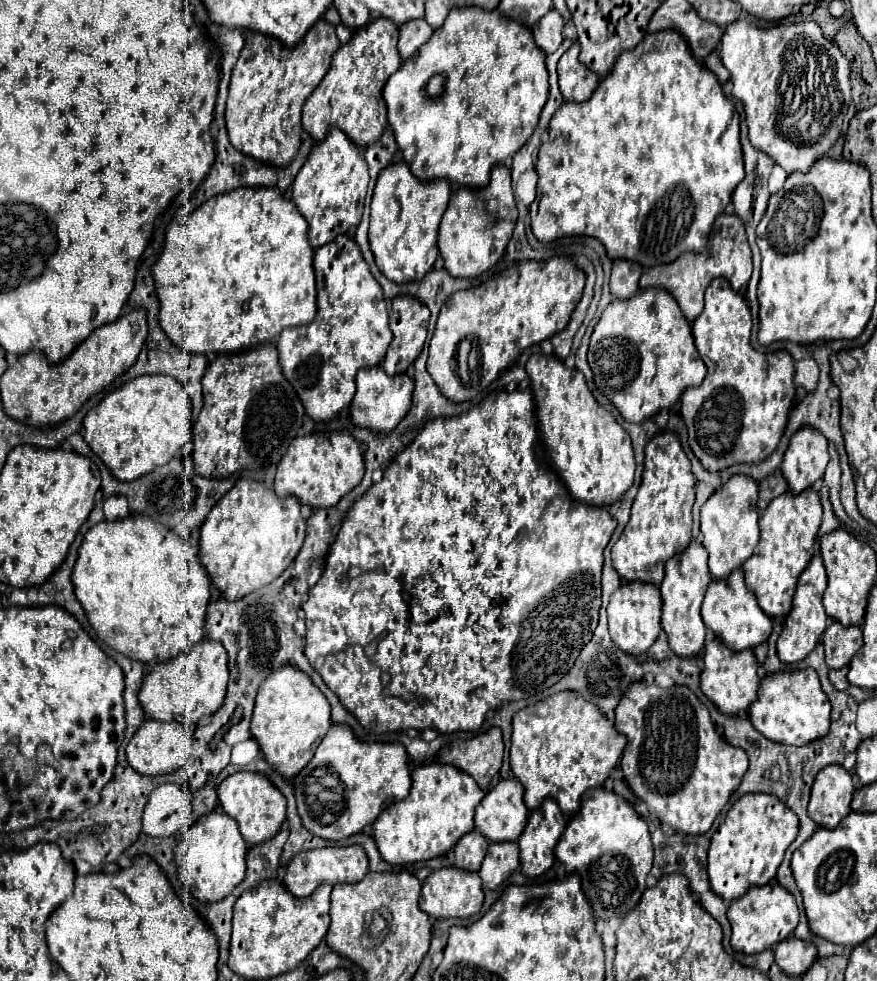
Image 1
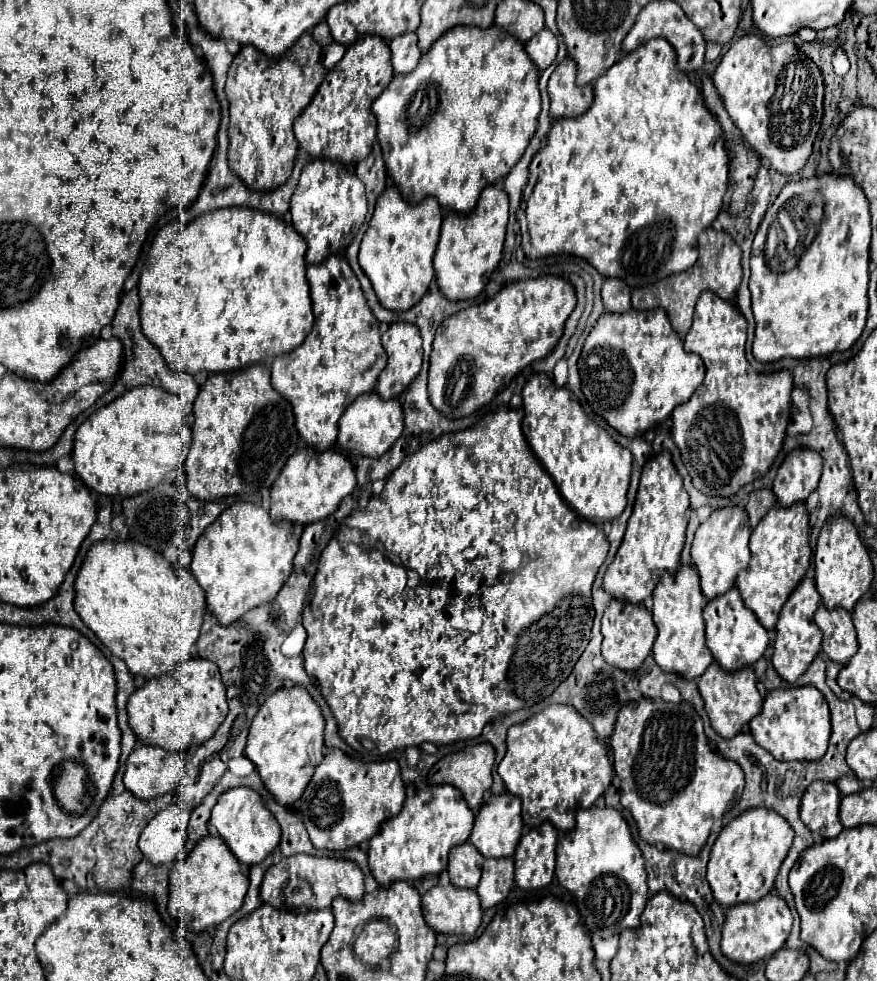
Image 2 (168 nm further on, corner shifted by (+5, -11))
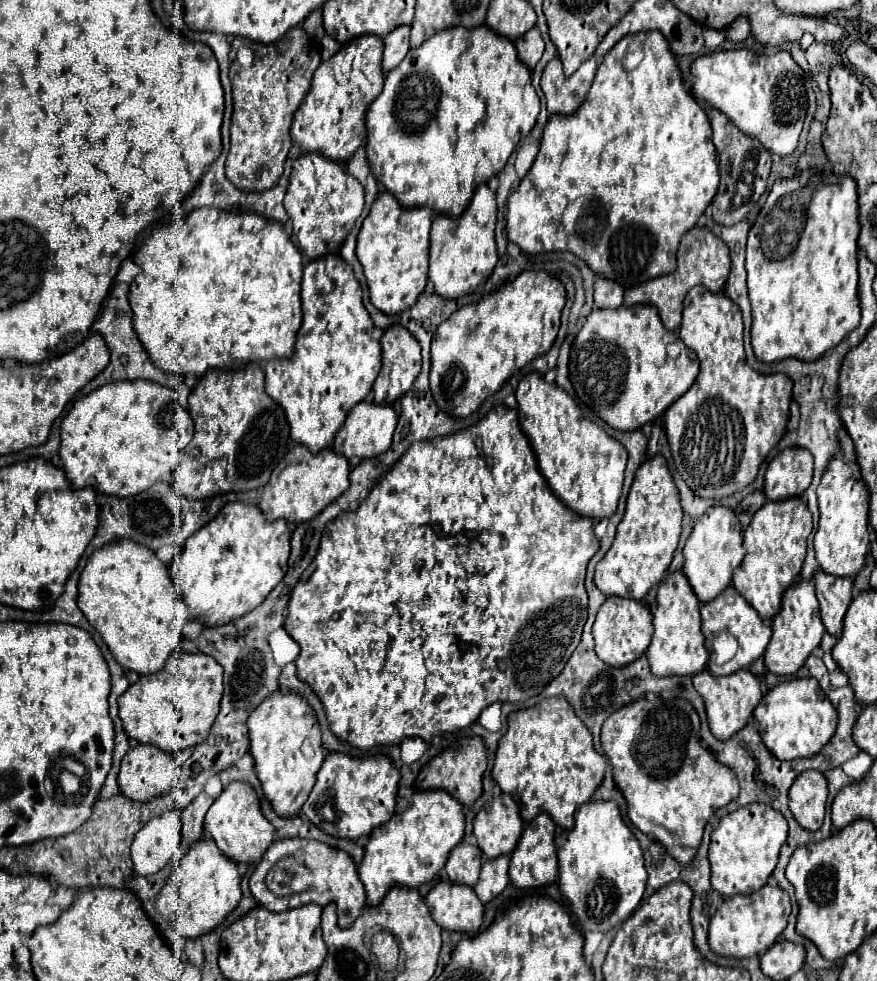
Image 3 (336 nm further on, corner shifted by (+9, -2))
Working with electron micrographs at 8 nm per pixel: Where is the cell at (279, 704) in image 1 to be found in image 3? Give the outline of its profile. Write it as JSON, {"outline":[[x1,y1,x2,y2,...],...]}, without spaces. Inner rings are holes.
{"outline":[[276,690,268,698,264,698,264,702,258,704,258,708,250,714,248,730,250,754,256,762,254,768,274,812,280,818,298,816,326,758,326,752,322,748,320,724,312,708,300,694]]}

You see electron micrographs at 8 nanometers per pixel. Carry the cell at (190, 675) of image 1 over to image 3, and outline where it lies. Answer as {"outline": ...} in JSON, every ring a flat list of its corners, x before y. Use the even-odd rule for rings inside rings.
{"outline":[[174,652,160,674,140,676,140,680,118,698,118,714,130,740,176,754,184,748,194,748,208,738,220,712,220,700,222,666,202,652]]}

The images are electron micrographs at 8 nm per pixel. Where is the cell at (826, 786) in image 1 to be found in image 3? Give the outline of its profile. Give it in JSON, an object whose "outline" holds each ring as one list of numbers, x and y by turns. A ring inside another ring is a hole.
{"outline":[[818,770,802,772,794,780,788,798,790,812,804,830,818,830,822,826,828,798,828,782,822,772]]}

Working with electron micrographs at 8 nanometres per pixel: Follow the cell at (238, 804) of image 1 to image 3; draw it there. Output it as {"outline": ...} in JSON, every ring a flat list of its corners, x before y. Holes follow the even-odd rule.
{"outline":[[232,782,220,792,220,796,206,814,204,828,210,832,212,840,216,842,216,846,224,856,228,856,232,862,246,862,246,864,260,862,262,854,274,842,274,832,276,832,274,826,262,816,260,800,254,788,246,782]]}

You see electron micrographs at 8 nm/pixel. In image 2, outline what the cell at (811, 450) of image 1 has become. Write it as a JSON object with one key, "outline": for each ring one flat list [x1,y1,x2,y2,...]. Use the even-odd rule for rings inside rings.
{"outline":[[794,449,786,455,784,463,780,465,776,479,774,479,774,493,780,505,788,507,796,501,806,501,806,497,810,495,810,491,814,491,818,487,822,475,822,455,818,455,818,451,810,451,810,449]]}

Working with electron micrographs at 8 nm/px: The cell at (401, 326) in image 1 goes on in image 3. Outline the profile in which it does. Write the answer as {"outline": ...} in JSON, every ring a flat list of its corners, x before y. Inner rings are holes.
{"outline":[[390,326,384,336,380,338,382,344,382,370,374,382,374,402,378,404,394,404,410,386,414,384,416,376,420,374,420,344,418,340,402,326]]}

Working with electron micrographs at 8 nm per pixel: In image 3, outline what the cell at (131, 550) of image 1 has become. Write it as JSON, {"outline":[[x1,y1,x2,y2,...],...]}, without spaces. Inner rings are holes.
{"outline":[[126,538,102,546,100,550,96,550,96,554,88,558,88,564,82,570,78,584,78,608,84,612,88,622,100,632,114,660,124,670,134,670,138,674,156,674,164,668,170,654,180,644,184,624,190,620,178,584,170,576,170,568,160,562,150,548,138,542,130,542]]}

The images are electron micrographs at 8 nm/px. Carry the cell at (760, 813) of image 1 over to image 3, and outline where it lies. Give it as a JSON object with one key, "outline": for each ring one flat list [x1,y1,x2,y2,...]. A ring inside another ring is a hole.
{"outline":[[748,804,726,814,712,832,710,842,710,866,712,866,712,886,722,896,750,894,760,890,772,870,776,868,778,854,786,842,788,824,786,818,766,804]]}

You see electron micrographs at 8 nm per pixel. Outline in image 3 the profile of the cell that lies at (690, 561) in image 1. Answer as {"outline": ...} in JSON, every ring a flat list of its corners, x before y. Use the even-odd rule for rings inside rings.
{"outline":[[672,572,658,588,658,608,654,612,654,634,646,650,650,670,654,676,694,676,704,670,710,652,704,646,700,630,700,600,692,592,682,572]]}

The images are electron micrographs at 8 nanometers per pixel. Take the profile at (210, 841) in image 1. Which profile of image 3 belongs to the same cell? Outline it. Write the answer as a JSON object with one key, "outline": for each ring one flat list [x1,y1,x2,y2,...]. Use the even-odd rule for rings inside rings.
{"outline":[[200,840,180,860,178,868,170,876,168,884,156,898,158,916,169,922,172,930,184,938,198,938,214,930,240,902,240,872,238,864,222,856,214,840]]}

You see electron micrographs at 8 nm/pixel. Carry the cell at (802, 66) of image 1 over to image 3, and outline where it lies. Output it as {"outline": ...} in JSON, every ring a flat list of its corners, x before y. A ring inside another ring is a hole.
{"outline":[[718,50,698,56,692,66,692,96,708,108,726,114,744,134,760,140,772,154,786,156,798,146,806,116,806,88,800,66,788,52,756,56,752,50]]}

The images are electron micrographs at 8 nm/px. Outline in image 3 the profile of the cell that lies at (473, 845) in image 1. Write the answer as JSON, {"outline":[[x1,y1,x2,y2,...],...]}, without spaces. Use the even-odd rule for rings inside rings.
{"outline":[[460,842,452,852,446,862,446,874,450,882,454,884,466,884,474,886,480,876,480,866,482,866,482,852,478,846]]}

